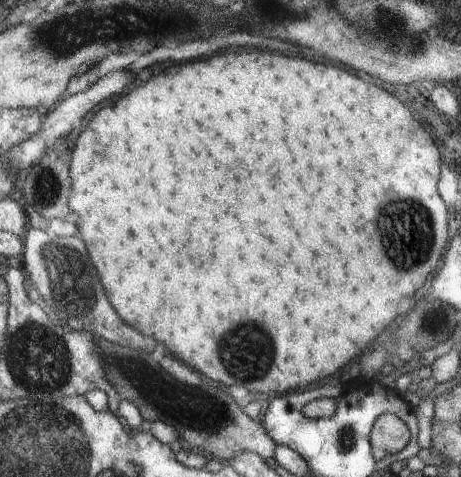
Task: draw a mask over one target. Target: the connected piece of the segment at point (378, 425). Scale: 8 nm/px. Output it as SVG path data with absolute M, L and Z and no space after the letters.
M385 413L377 416L369 434L369 446L374 459L382 459L398 451L408 440L405 424L397 416Z

